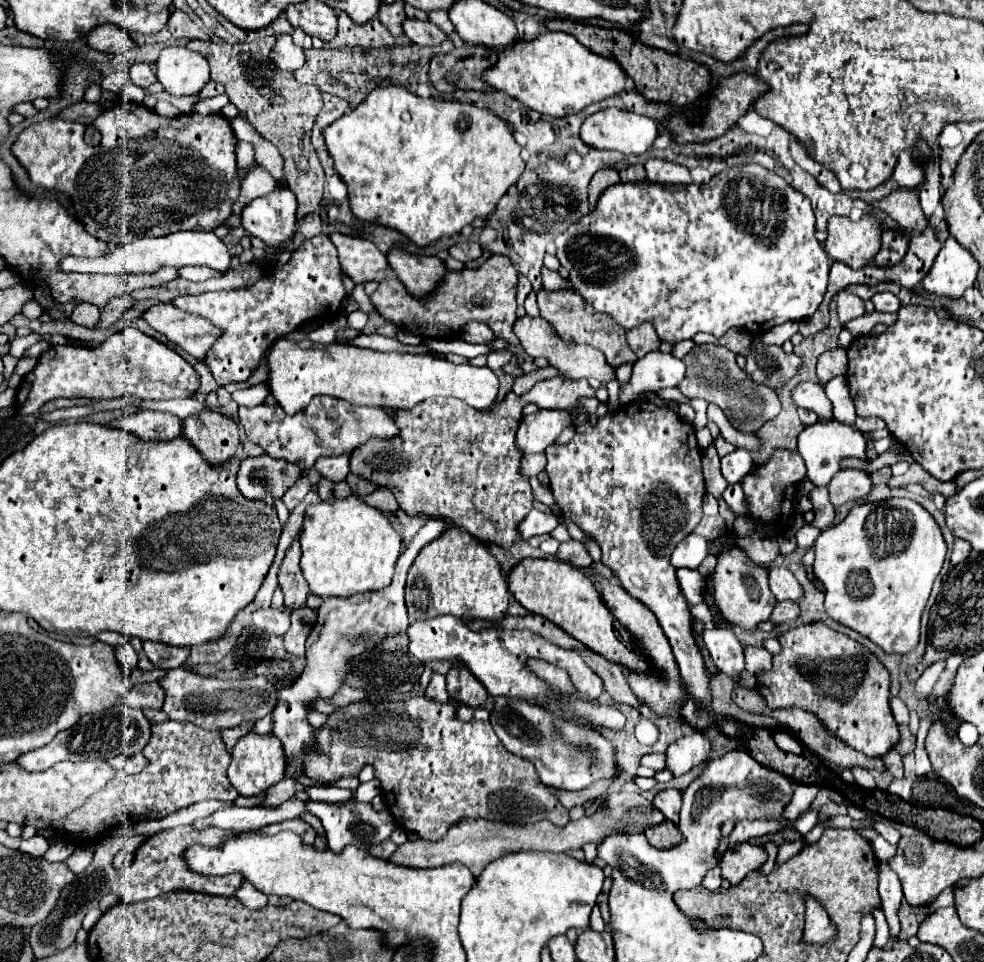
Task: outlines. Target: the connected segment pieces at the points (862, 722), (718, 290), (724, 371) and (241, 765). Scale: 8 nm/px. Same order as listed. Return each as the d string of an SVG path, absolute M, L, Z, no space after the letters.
M806 624L778 636L782 644L782 654L774 656L772 672L764 672L756 680L756 690L766 698L770 708L802 708L812 710L830 732L844 740L850 748L864 752L866 756L884 756L898 740L898 724L892 716L890 698L890 676L882 662L862 644L840 634L826 624Z
M744 164L744 166L734 166L730 170L724 170L724 174L714 176L708 184L686 184L686 186L662 186L662 184L652 184L648 180L642 182L626 182L626 184L616 184L610 186L598 200L598 206L594 212L584 216L580 222L570 226L564 234L556 236L556 256L560 264L568 270L568 280L576 286L576 290L590 302L598 312L610 314L624 330L630 330L638 324L650 322L660 340L666 342L680 342L686 338L694 338L698 332L708 332L714 334L716 338L724 336L726 330L730 328L742 328L752 334L762 334L764 330L784 324L784 322L798 322L810 318L818 306L824 300L824 292L828 286L828 272L830 272L830 262L824 246L816 238L816 216L812 212L810 200L798 192L796 188L788 186L784 178L778 174L766 170L760 164Z
M698 346L694 348L686 358L684 358L688 372L686 378L682 380L682 384L678 386L678 390L686 396L686 398L706 398L708 402L718 404L726 416L730 418L730 422L734 424L736 430L750 434L756 432L762 424L766 424L768 420L776 418L780 412L780 400L776 396L774 390L770 390L768 386L756 384L754 380L750 380L742 368L738 368L736 364L736 354L732 354L726 348L720 346Z
M250 732L250 734L242 736L234 746L232 764L228 768L228 778L240 796L258 796L266 788L270 788L272 784L276 784L284 778L284 766L286 766L284 750L282 750L282 744L278 744L278 738L274 738L272 734L258 736L254 732Z

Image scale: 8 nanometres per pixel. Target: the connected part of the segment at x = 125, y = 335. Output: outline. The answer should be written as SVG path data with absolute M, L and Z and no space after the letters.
M124 328L112 334L100 348L52 346L38 358L38 366L22 378L16 398L18 414L34 414L38 408L56 398L138 398L168 400L190 398L200 386L196 370L172 348L142 334L136 328Z

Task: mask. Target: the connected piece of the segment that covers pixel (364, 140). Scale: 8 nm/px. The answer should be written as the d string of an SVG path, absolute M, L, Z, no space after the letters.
M386 86L386 88L376 88L372 90L366 100L356 106L350 114L338 118L338 122L332 122L328 128L322 130L322 136L326 140L326 148L328 154L334 160L334 170L338 172L338 176L344 180L344 184L348 186L348 202L350 202L350 210L356 218L364 220L364 222L372 222L378 226L386 226L392 228L400 234L404 234L410 242L414 242L416 246L428 246L430 242L440 240L442 236L452 236L456 232L460 232L466 224L472 224L476 218L486 218L490 212L494 212L496 202L506 194L506 190L518 182L520 174L524 172L524 160L520 156L520 146L516 144L512 130L508 128L508 124L500 118L496 118L494 114L490 114L486 108L478 108L474 104L466 104L466 102L456 102L456 100L434 100L434 98L420 98L412 92L408 92L402 86Z

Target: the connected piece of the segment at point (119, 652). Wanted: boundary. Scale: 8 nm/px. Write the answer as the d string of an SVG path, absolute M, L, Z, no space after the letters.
M122 644L122 646L115 647L115 650L116 659L118 660L118 664L120 664L120 668L122 668L126 674L130 674L130 672L136 668L136 662L138 662L136 652L132 650L130 644Z

